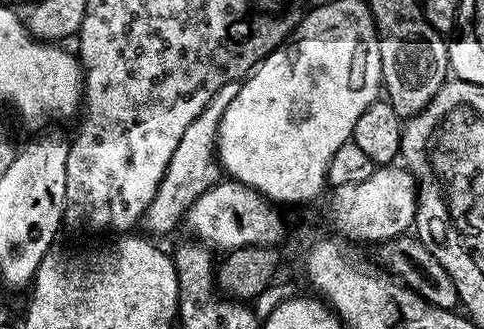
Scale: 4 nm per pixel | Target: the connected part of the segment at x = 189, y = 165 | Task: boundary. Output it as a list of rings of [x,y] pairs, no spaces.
[[[237,83],[220,86],[212,94],[212,98],[196,114],[196,122],[184,130],[180,137],[180,146],[172,154],[172,162],[168,162],[168,170],[164,170],[164,178],[156,190],[156,198],[148,206],[144,217],[144,228],[150,232],[170,232],[177,224],[183,221],[187,210],[207,190],[220,180],[220,165],[216,159],[216,141],[218,139],[218,127],[220,118],[224,118],[224,110],[236,98],[239,85]]]

